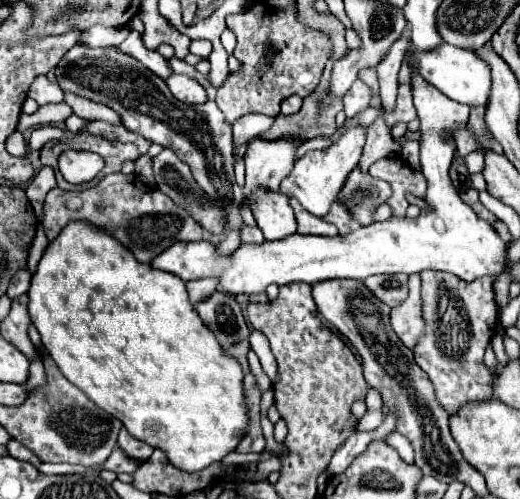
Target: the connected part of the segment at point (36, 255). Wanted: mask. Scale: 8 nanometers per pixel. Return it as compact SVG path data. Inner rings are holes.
M38 228L38 232L36 232L36 240L34 240L32 248L30 248L30 258L28 258L28 270L30 270L30 272L36 270L36 264L38 264L40 256L42 256L46 244L48 244L48 238L44 236L44 230Z

